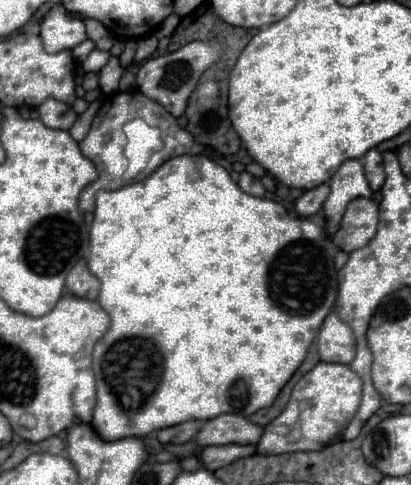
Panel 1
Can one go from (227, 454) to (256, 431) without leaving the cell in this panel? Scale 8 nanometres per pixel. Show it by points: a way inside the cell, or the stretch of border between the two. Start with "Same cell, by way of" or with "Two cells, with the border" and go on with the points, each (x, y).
Two cells, with the border (202, 448), (226, 444), (257, 445)

